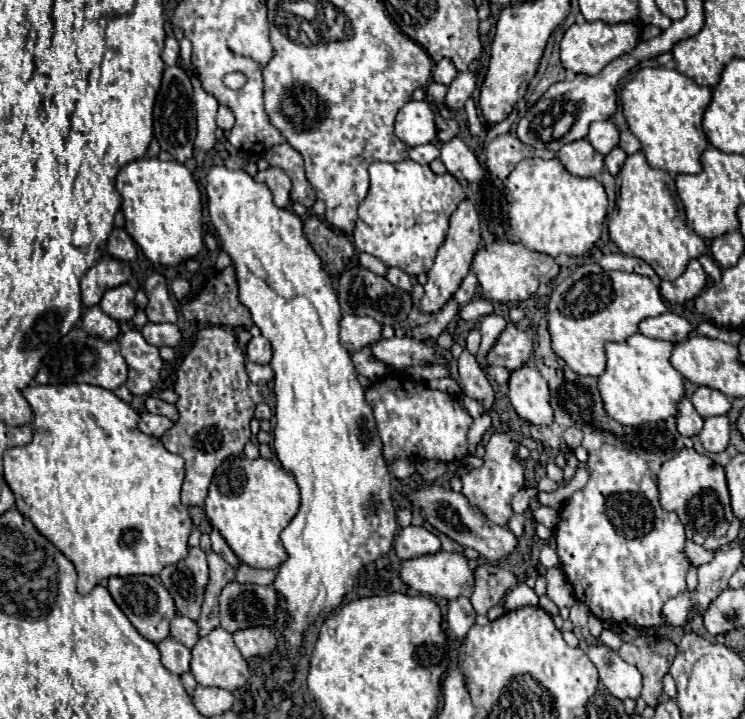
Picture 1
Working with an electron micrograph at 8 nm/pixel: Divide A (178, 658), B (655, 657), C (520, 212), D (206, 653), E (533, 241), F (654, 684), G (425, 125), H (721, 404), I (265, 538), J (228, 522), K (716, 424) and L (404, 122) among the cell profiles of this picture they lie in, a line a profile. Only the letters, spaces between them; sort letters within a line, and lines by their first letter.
A
B F
C E
D
G L
H
I J
K

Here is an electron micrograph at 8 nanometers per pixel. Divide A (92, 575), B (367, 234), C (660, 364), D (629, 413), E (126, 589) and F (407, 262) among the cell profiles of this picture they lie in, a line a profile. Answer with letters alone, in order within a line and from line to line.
A
B F
C D
E

